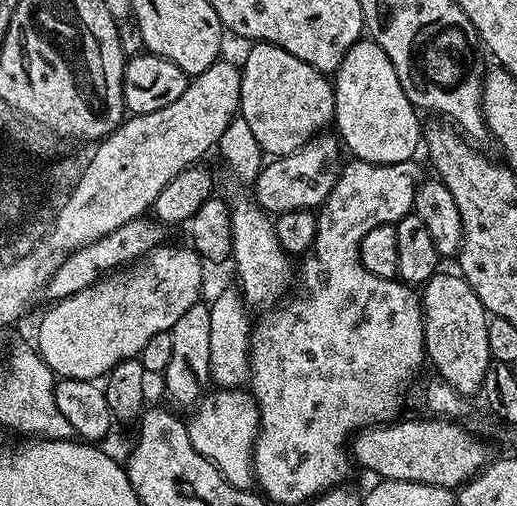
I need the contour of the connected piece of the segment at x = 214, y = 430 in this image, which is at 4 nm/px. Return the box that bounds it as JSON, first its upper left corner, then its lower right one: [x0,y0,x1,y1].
[186,390,258,489]

